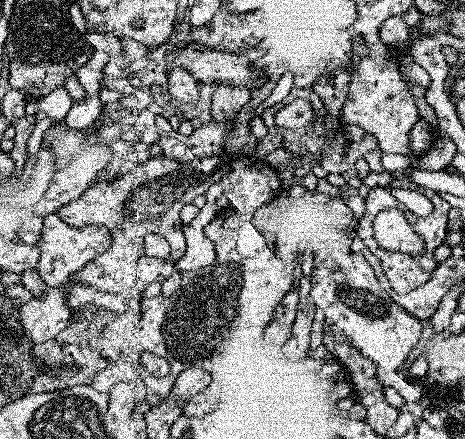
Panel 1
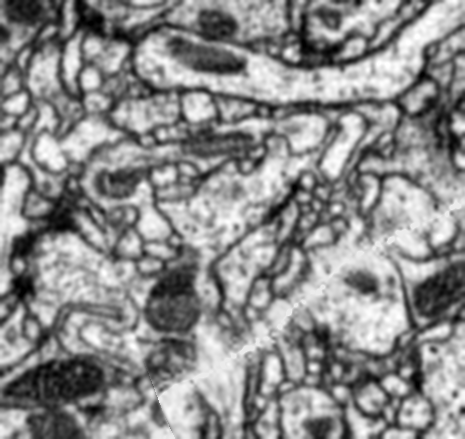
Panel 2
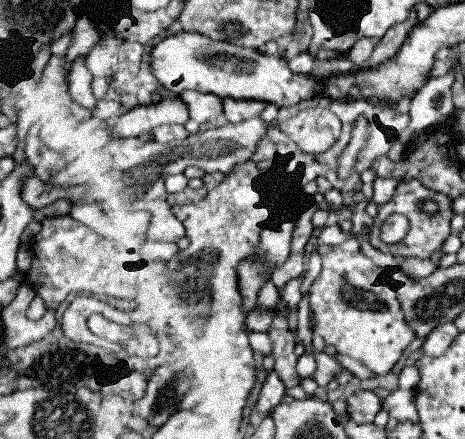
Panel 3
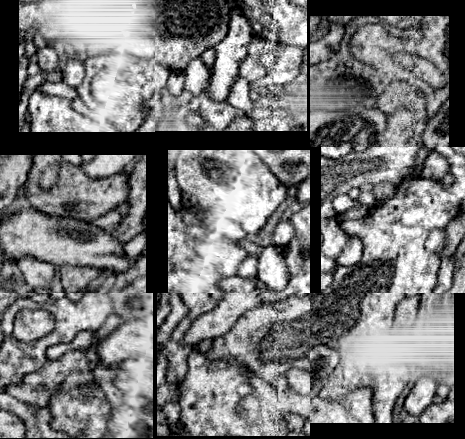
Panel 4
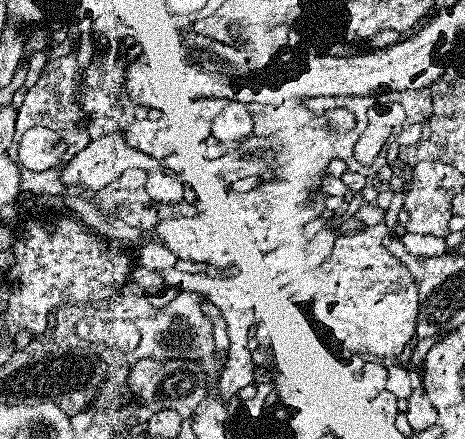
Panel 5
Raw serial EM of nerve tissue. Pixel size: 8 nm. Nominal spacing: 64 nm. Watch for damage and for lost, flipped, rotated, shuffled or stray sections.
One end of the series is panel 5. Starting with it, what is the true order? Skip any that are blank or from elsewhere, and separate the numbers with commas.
5, 2, 3, 4, 1

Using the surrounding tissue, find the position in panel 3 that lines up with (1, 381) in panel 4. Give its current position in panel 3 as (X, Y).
(309, 74)

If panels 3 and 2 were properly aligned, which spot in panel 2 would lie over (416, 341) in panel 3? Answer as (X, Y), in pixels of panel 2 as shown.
(422, 327)

